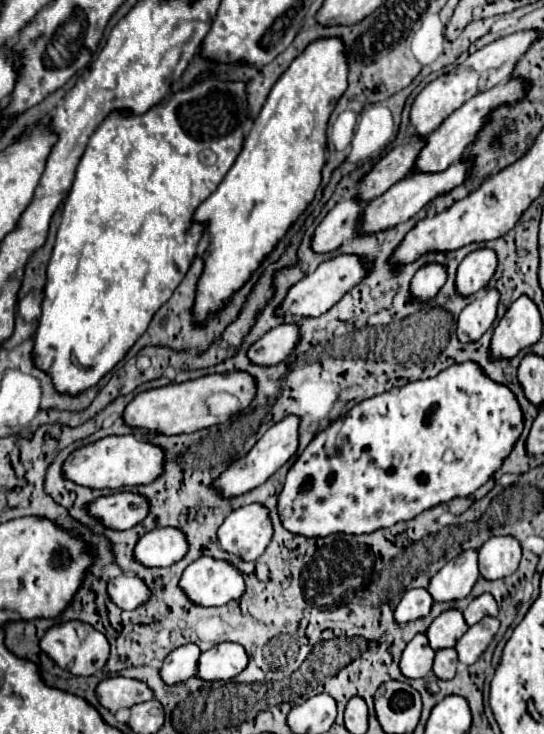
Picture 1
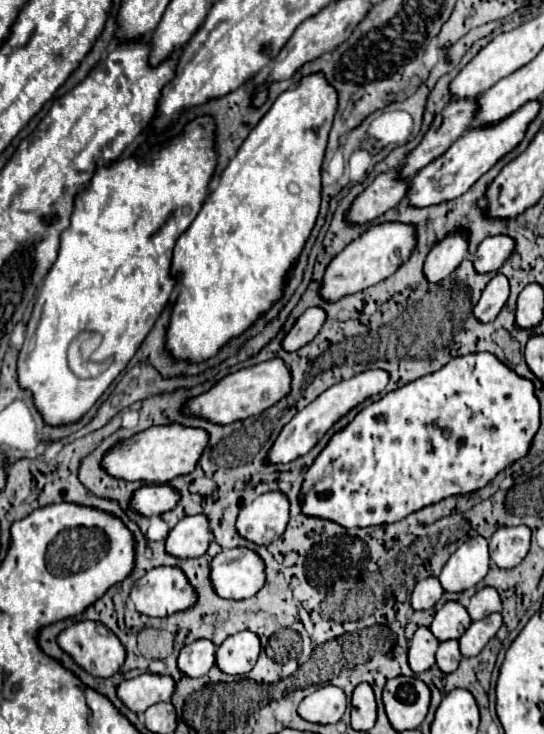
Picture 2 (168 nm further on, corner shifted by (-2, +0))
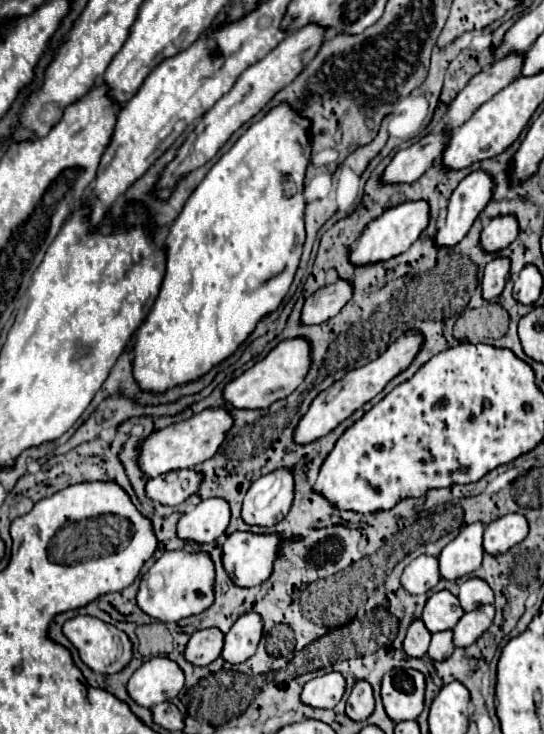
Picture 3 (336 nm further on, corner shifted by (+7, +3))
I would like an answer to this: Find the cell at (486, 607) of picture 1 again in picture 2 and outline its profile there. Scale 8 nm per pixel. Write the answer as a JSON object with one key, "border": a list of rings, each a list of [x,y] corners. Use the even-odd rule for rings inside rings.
{"border":[[[483,588],[479,590],[467,606],[467,612],[471,616],[471,620],[483,620],[485,616],[493,614],[493,612],[501,612],[501,598],[497,594],[495,588]]]}

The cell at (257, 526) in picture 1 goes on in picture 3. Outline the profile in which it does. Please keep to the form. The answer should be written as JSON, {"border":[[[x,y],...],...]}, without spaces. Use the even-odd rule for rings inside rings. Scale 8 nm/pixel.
{"border":[[[276,469],[252,483],[244,497],[242,519],[248,525],[276,525],[282,521],[294,499],[294,475],[290,469]]]}

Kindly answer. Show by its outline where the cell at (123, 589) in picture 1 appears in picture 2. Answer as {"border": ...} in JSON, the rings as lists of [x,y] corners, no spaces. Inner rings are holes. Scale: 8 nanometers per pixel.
{"border":[[[153,568],[137,580],[129,594],[137,612],[163,618],[195,604],[195,594],[179,568]]]}

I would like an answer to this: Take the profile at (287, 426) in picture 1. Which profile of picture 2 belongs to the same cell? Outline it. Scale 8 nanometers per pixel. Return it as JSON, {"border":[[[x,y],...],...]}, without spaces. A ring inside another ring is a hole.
{"border":[[[367,370],[367,372],[361,372],[361,374],[353,376],[351,380],[343,380],[339,384],[331,386],[329,390],[325,390],[309,406],[305,406],[301,412],[297,412],[291,418],[289,424],[283,426],[283,430],[279,432],[275,444],[269,448],[269,452],[265,456],[265,464],[273,464],[273,466],[275,464],[287,464],[287,462],[307,454],[343,414],[347,414],[353,406],[357,406],[365,398],[369,398],[373,394],[379,394],[387,386],[387,380],[389,380],[387,372],[383,372],[383,370]]]}

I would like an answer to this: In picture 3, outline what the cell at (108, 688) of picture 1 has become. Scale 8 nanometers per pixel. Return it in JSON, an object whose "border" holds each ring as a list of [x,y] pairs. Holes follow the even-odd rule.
{"border":[[[152,657],[128,681],[130,697],[142,707],[172,701],[184,687],[184,671],[168,657]]]}

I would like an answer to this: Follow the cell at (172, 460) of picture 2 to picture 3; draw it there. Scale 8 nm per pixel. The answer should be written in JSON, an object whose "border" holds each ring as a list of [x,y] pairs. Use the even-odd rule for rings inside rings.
{"border":[[[214,407],[214,409],[204,409],[202,413],[186,419],[186,421],[180,421],[166,429],[154,431],[142,445],[140,469],[148,477],[158,477],[168,471],[196,467],[196,465],[204,463],[206,459],[214,457],[214,453],[224,443],[224,437],[232,429],[232,425],[234,425],[234,421],[230,415],[230,407]]]}

